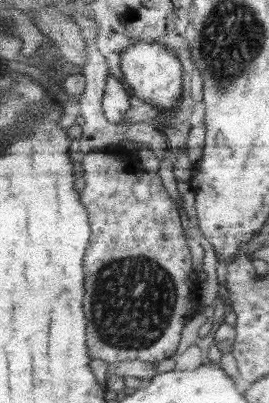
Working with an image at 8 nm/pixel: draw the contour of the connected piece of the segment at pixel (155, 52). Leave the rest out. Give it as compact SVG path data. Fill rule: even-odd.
M144 40L131 45L123 53L121 70L127 83L133 87L135 97L151 102L151 105L159 107L161 111L177 110L183 90L183 68L178 55L164 44Z

